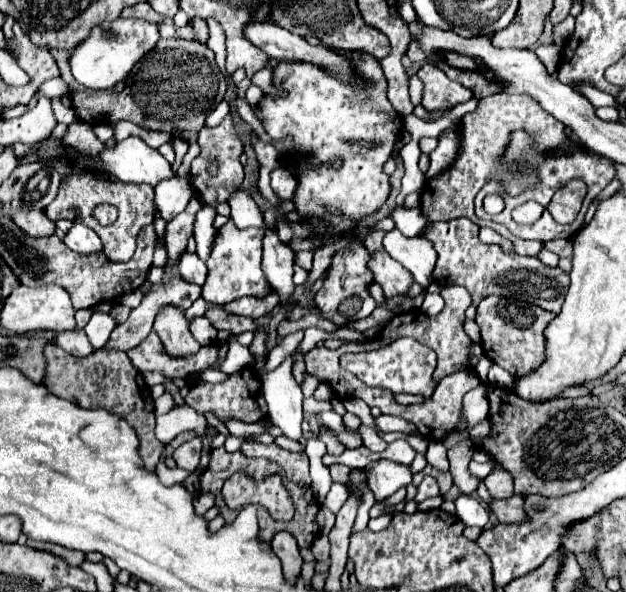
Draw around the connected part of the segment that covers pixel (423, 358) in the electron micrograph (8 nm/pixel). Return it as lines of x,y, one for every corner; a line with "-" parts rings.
402,337
385,347
367,353
345,354
340,358
340,366
358,376
364,384
386,388
390,392
408,392
420,394
422,398
432,398
436,390
436,382
432,378
436,368
436,354
434,350
413,338

